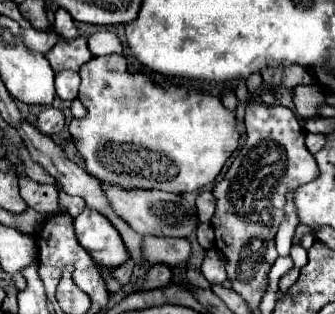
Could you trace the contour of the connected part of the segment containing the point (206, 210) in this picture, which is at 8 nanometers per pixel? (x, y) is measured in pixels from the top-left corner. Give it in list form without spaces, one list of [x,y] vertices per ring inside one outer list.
[[[204,191],[198,195],[196,199],[196,209],[198,209],[198,219],[202,223],[208,223],[212,217],[214,217],[214,211],[216,211],[216,199],[210,191]]]

